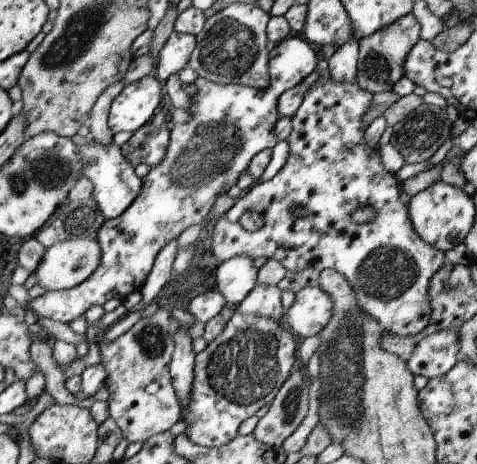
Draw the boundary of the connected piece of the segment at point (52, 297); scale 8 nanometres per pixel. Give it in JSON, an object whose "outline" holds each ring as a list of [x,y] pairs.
{"outline":[[[301,36],[285,37],[269,50],[267,72],[269,84],[267,88],[258,89],[241,84],[217,84],[204,78],[197,77],[193,81],[196,92],[191,96],[191,106],[186,109],[189,121],[169,123],[169,138],[163,157],[142,176],[141,190],[131,203],[131,206],[111,220],[103,221],[96,231],[94,239],[99,245],[101,256],[97,268],[89,276],[73,288],[67,290],[49,291],[29,299],[28,308],[36,317],[51,318],[69,324],[73,318],[79,318],[93,304],[102,306],[111,298],[122,301],[127,294],[141,291],[148,272],[151,270],[155,256],[160,248],[191,224],[204,224],[209,208],[216,198],[236,185],[237,179],[247,170],[249,161],[263,149],[272,149],[276,143],[274,132],[277,114],[277,99],[287,89],[299,84],[303,78],[313,72],[317,64],[315,52]]]}

